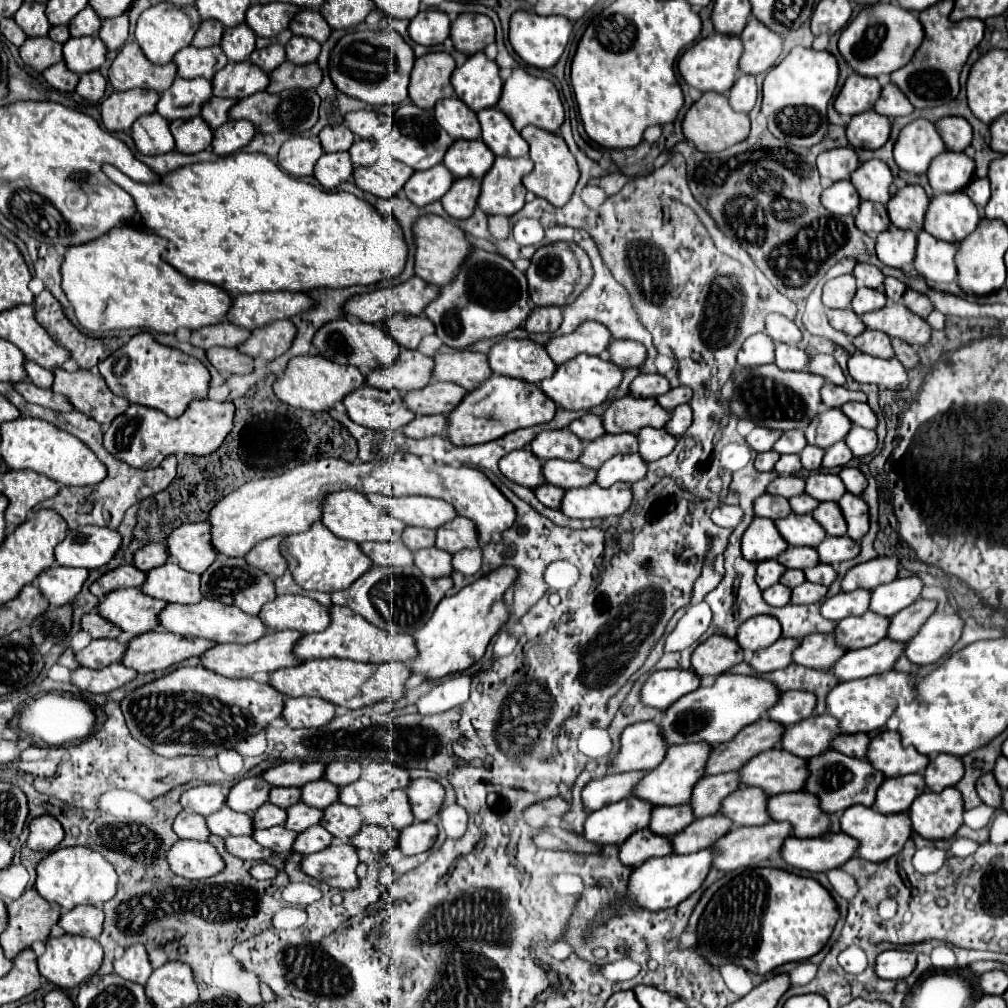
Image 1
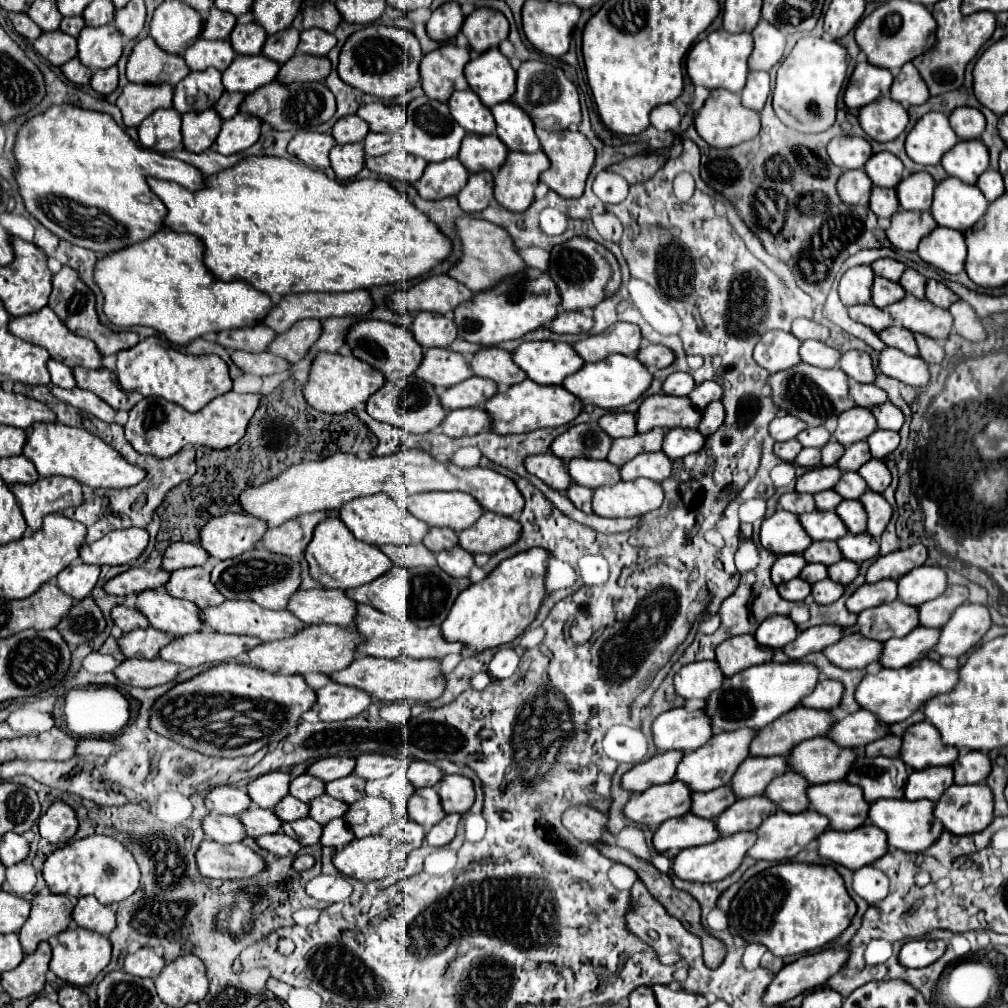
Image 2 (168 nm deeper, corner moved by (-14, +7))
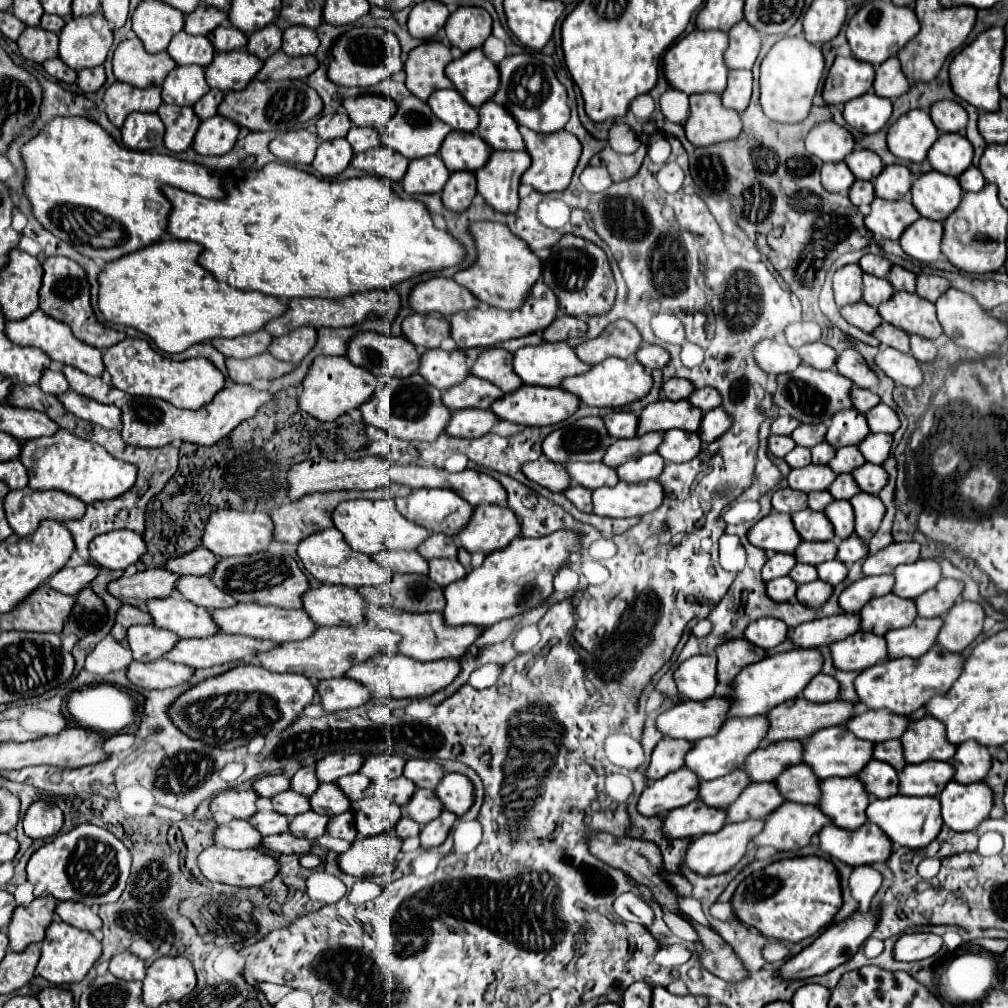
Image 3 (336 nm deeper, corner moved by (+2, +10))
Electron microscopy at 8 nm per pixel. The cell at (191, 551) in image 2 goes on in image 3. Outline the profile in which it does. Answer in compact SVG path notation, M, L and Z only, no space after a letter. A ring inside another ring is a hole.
M206 547L194 549L192 553L186 553L184 557L176 557L176 561L168 561L166 569L176 573L176 575L210 575L212 569L216 569L218 557L214 553L210 553Z

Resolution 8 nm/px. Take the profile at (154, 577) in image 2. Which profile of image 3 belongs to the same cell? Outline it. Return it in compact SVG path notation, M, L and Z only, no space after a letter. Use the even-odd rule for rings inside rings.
M146 569L134 577L120 577L108 585L108 591L122 603L144 609L150 599L164 599L176 593L176 575L166 569Z

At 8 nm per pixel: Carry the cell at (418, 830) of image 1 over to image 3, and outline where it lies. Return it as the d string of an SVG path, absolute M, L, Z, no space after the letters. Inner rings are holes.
M444 811L438 819L430 821L428 825L422 827L420 831L420 841L422 841L422 847L424 849L430 849L430 847L438 847L444 843L444 839L448 837L448 831L452 829L456 821L456 815L450 813L450 811Z

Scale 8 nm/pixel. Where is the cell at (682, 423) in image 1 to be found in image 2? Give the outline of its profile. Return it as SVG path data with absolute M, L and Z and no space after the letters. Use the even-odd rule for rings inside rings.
M714 400L702 410L702 418L700 418L696 430L700 430L702 436L710 436L712 432L716 432L720 428L722 422L724 422L724 406L718 400Z

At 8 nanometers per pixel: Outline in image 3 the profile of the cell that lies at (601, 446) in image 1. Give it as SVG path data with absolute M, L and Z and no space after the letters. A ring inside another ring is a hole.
M646 433L644 437L618 439L608 447L608 451L604 455L604 463L608 467L618 467L634 457L654 453L660 443L662 443L662 433Z

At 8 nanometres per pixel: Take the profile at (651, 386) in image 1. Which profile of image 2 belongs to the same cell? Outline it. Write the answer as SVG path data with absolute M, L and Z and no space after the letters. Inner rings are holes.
M674 372L670 374L664 384L662 384L662 392L664 394L672 394L672 396L688 396L688 392L694 388L694 380L688 372Z

